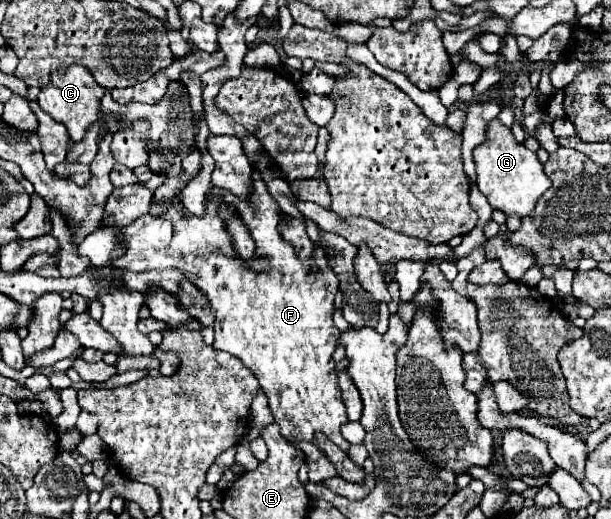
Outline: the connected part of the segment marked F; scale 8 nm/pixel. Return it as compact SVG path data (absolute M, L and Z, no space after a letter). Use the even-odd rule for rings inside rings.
M255 169L251 175L251 195L249 199L239 199L235 195L231 195L229 191L223 191L219 187L211 187L205 195L205 213L203 217L197 217L193 213L189 213L185 207L183 209L169 209L167 213L175 213L175 217L165 215L165 219L175 221L173 227L173 237L171 241L163 243L163 217L151 217L151 215L143 215L139 217L135 223L131 223L129 227L119 229L109 229L103 227L95 233L91 233L79 247L77 253L85 255L91 259L91 263L95 267L105 267L105 265L113 265L117 269L127 269L127 271L159 271L159 269L167 269L167 267L175 267L179 269L205 297L209 297L211 307L215 309L215 343L213 347L219 351L227 351L235 357L239 357L259 379L261 389L267 393L269 397L269 409L275 417L275 423L281 427L281 435L289 441L311 441L315 431L321 431L323 435L327 435L335 445L339 445L341 449L347 449L349 443L341 437L341 425L347 423L347 411L343 405L341 392L337 387L337 373L335 373L335 361L331 359L335 347L337 347L337 329L333 329L333 297L337 293L337 275L333 273L333 269L327 263L327 253L323 247L315 245L313 253L311 253L311 261L313 267L317 269L317 273L311 273L311 265L303 263L297 255L291 243L287 243L283 239L283 235L279 233L279 225L283 223L283 213L279 209L279 205L275 203L275 199L271 197L271 193L267 191L267 185L261 177L261 173ZM221 205L229 205L235 209L235 213L241 217L243 225L247 225L251 237L255 239L255 259L249 259L243 263L243 259L239 259L239 255L233 251L231 245L231 233L225 227L225 221L219 217L219 207ZM125 239L127 241L127 253L119 259L111 259L111 251L115 249L115 245Z

